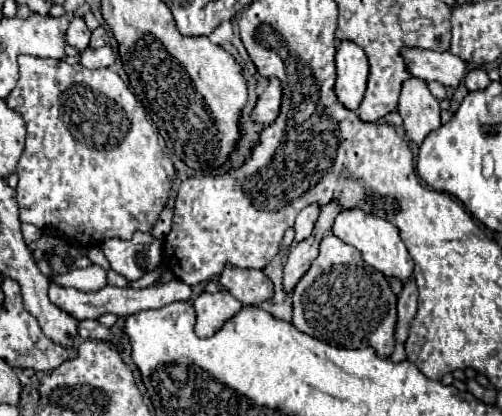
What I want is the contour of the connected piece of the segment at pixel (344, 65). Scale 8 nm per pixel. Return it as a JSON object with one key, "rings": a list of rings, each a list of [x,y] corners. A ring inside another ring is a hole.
{"rings":[[[342,41],[336,51],[336,97],[346,107],[356,111],[366,91],[368,59],[366,53],[352,41]]]}

